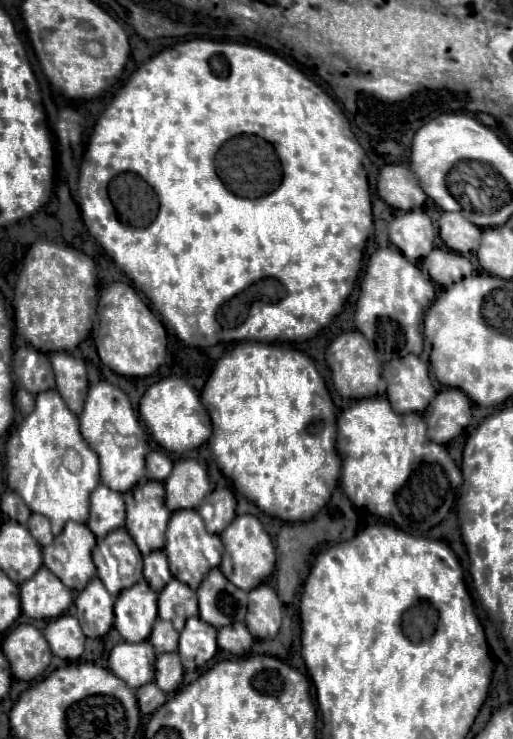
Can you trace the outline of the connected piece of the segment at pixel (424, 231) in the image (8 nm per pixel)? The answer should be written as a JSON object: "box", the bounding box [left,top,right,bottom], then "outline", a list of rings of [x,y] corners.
{"box":[388,211,434,261],"outline":[[[408,211],[390,221],[388,237],[404,257],[418,261],[434,247],[434,225],[424,211]]]}

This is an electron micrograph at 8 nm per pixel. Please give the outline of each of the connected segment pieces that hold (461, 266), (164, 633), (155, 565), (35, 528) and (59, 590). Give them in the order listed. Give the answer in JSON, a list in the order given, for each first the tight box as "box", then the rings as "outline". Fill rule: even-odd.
[{"box":[422,249,472,287],"outline":[[[434,249],[422,261],[422,269],[426,269],[430,279],[436,281],[438,285],[450,287],[454,281],[460,281],[462,277],[472,273],[472,263],[454,251]]]},{"box":[150,619,178,653],"outline":[[[158,619],[154,623],[152,635],[150,635],[150,643],[154,645],[156,653],[168,653],[168,651],[176,651],[178,649],[178,631],[168,623]]]},{"box":[144,551,172,593],"outline":[[[154,551],[144,557],[144,579],[156,593],[162,591],[162,587],[172,579],[164,551]]]},{"box":[26,513,54,547],"outline":[[[34,513],[34,515],[28,519],[26,527],[30,529],[32,537],[38,541],[40,547],[50,545],[50,541],[54,539],[54,537],[52,537],[52,531],[50,531],[50,521],[48,521],[46,517],[42,517],[42,515],[36,515],[36,513]]]},{"box":[20,567,72,619],"outline":[[[40,567],[38,573],[20,585],[22,611],[32,619],[54,619],[68,611],[72,605],[72,591],[50,573]]]}]

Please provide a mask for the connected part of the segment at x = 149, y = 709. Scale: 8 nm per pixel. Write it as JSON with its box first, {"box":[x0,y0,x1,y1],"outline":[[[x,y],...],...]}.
{"box":[136,683,166,715],"outline":[[[148,683],[148,685],[142,685],[140,689],[136,689],[136,697],[138,697],[140,711],[144,715],[154,713],[160,705],[166,703],[166,693],[162,693],[162,689],[158,689],[158,685],[154,685],[154,683]]]}

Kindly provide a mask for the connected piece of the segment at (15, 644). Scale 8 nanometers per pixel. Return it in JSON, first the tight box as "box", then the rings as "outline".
{"box":[2,625,52,681],"outline":[[[16,625],[4,639],[2,651],[12,675],[22,681],[32,681],[42,675],[52,657],[44,635],[32,625]]]}

